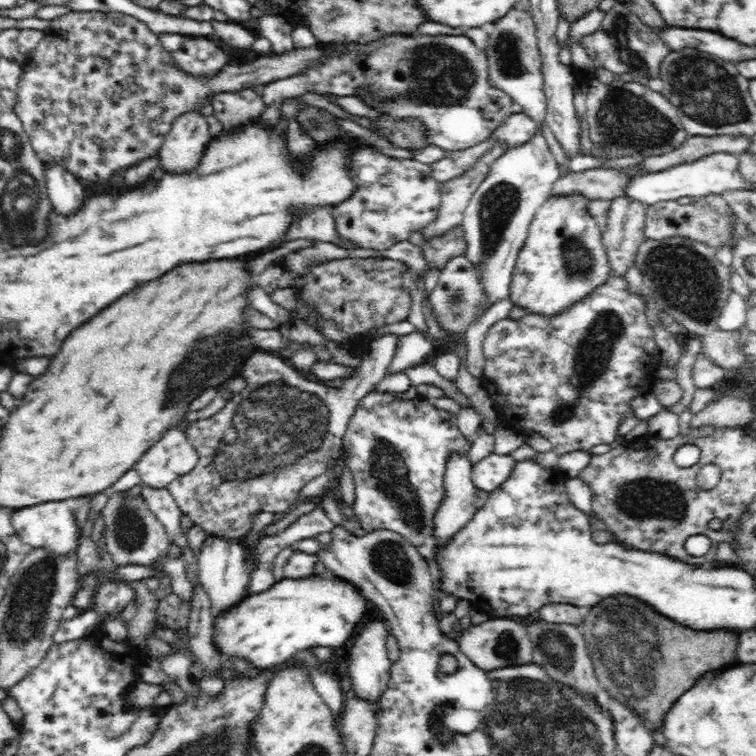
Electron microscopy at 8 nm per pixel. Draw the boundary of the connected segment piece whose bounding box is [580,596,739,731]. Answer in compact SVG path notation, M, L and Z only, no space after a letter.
M636 598L602 600L585 616L580 627L603 697L613 697L631 708L649 731L662 727L668 708L702 674L738 663L738 633L691 630L674 624Z

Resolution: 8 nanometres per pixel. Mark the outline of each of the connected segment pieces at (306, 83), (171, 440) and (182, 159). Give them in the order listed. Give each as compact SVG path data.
M396 33L366 45L348 43L347 46L346 54L326 56L322 64L310 66L303 75L292 75L264 85L260 92L266 104L261 116L264 124L276 128L282 101L307 91L362 96L370 90L376 98L382 98L380 112L398 120L417 118L425 126L428 145L454 152L484 142L506 116L513 114L510 110L513 99L491 84L487 57L466 36Z
M170 426L132 468L150 488L167 488L172 480L188 474L198 462L197 450L188 442L186 433Z
M200 110L180 114L163 137L156 165L170 174L186 174L200 164L210 140L208 123Z

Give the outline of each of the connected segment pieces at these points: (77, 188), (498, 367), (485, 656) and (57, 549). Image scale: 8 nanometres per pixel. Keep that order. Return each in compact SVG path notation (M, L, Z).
M46 165L45 174L47 193L50 194L54 210L62 216L76 214L86 198L80 179L60 165Z
M611 273L610 278L606 280L606 284L598 286L580 302L572 305L570 309L563 311L560 315L554 317L542 317L538 314L526 314L523 318L501 319L495 322L485 334L483 340L483 355L485 358L485 366L482 376L483 388L488 393L493 406L496 409L498 421L503 426L514 429L516 434L522 434L524 437L530 435L531 432L541 434L551 442L552 450L560 457L568 452L576 452L576 450L588 451L598 444L615 445L620 441L618 435L618 426L622 419L634 416L634 410L630 402L648 391L651 391L654 381L652 374L660 367L660 356L657 342L654 338L653 328L648 324L646 304L641 295L632 295L628 291L626 279L622 276Z
M496 618L469 626L465 631L459 629L454 633L459 650L478 668L482 670L498 670L504 666L522 666L534 661L534 646L526 627L510 618Z
M42 502L12 511L11 524L16 529L18 537L32 549L44 549L52 555L72 555L79 550L81 530L77 526L76 516L70 511L68 502Z

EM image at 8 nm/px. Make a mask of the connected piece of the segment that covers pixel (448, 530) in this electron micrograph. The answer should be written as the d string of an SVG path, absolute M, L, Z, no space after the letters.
M452 452L446 464L444 472L444 493L446 498L442 500L442 505L435 515L435 538L436 548L444 548L456 534L466 526L475 516L477 508L474 504L474 492L477 488L472 482L472 464L467 456L462 456L459 452Z

